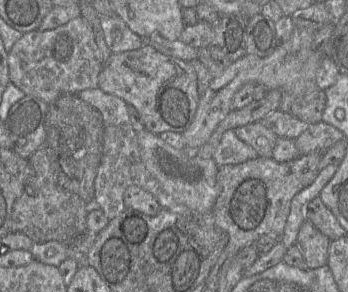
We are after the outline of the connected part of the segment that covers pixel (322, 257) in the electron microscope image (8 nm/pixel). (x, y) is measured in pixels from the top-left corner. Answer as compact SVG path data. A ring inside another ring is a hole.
M310 221L303 222L299 229L297 244L309 269L328 264L331 240L321 233Z

